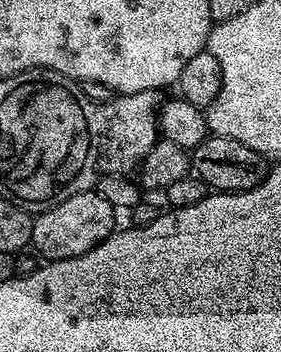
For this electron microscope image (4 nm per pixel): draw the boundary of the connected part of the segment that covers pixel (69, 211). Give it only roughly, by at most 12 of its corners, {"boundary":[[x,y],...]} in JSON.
{"boundary":[[94,190],[34,218],[43,259],[84,256],[116,230],[114,206]]}

